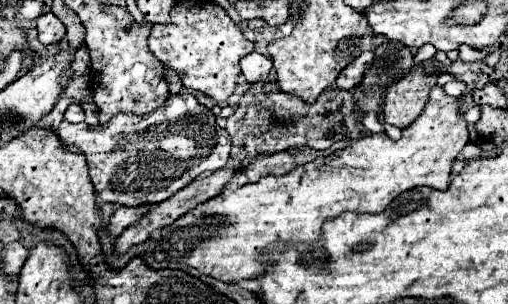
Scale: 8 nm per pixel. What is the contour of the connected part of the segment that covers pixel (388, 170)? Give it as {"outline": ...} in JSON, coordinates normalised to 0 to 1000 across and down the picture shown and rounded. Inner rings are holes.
{"outline":[[[856,283],[848,296],[844,336],[833,368],[793,428],[785,461],[770,461],[758,434],[722,441],[711,461],[695,461],[691,480],[663,493],[648,513],[628,513],[600,546],[585,546],[553,579],[522,579],[510,599],[494,599],[470,612],[467,625],[439,618],[423,651],[384,678],[376,697],[360,704],[341,737],[305,763],[309,816],[305,849],[313,862],[352,862],[376,882],[388,882],[400,901],[411,901],[435,928],[467,934],[470,921],[518,908],[526,888],[526,862],[518,855],[518,829],[530,803],[589,803],[589,796],[624,796],[636,776],[636,737],[675,697],[722,697],[742,704],[754,697],[770,658],[778,658],[789,632],[801,632],[817,612],[848,612],[856,625],[880,625],[888,539],[907,500],[907,487],[923,467],[919,401],[900,368],[904,322],[888,322],[876,309],[872,283]]]}

